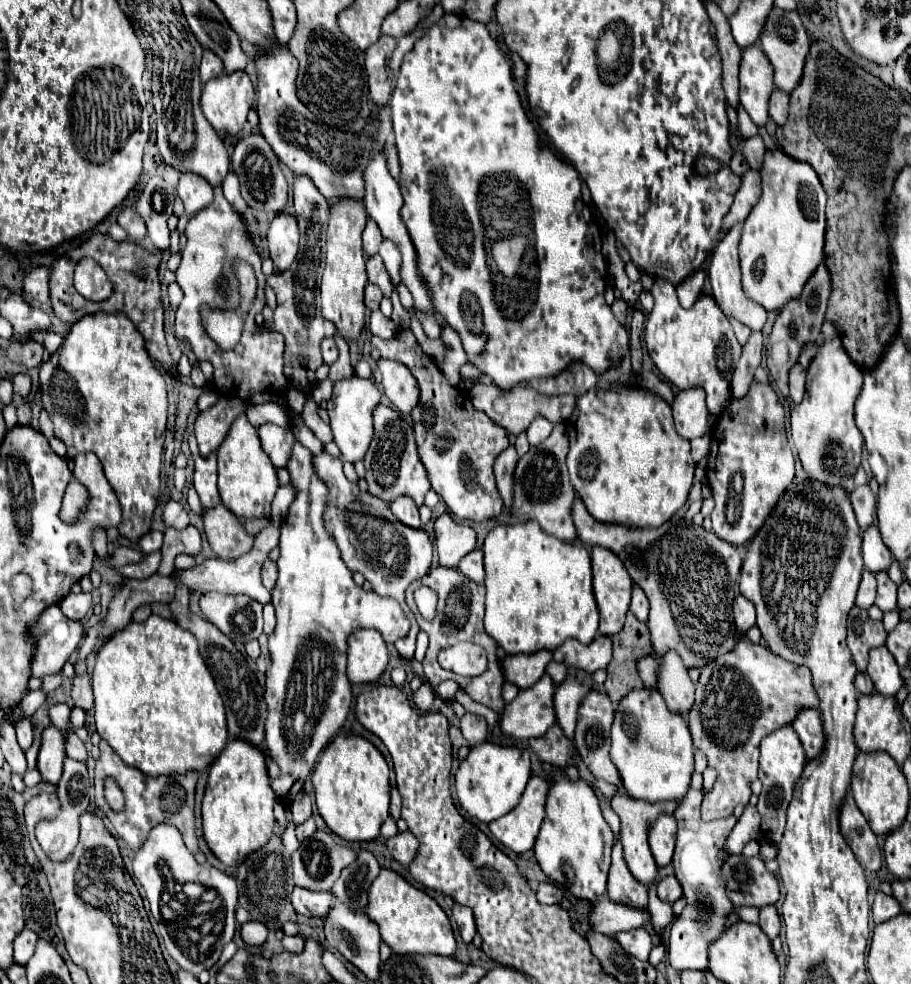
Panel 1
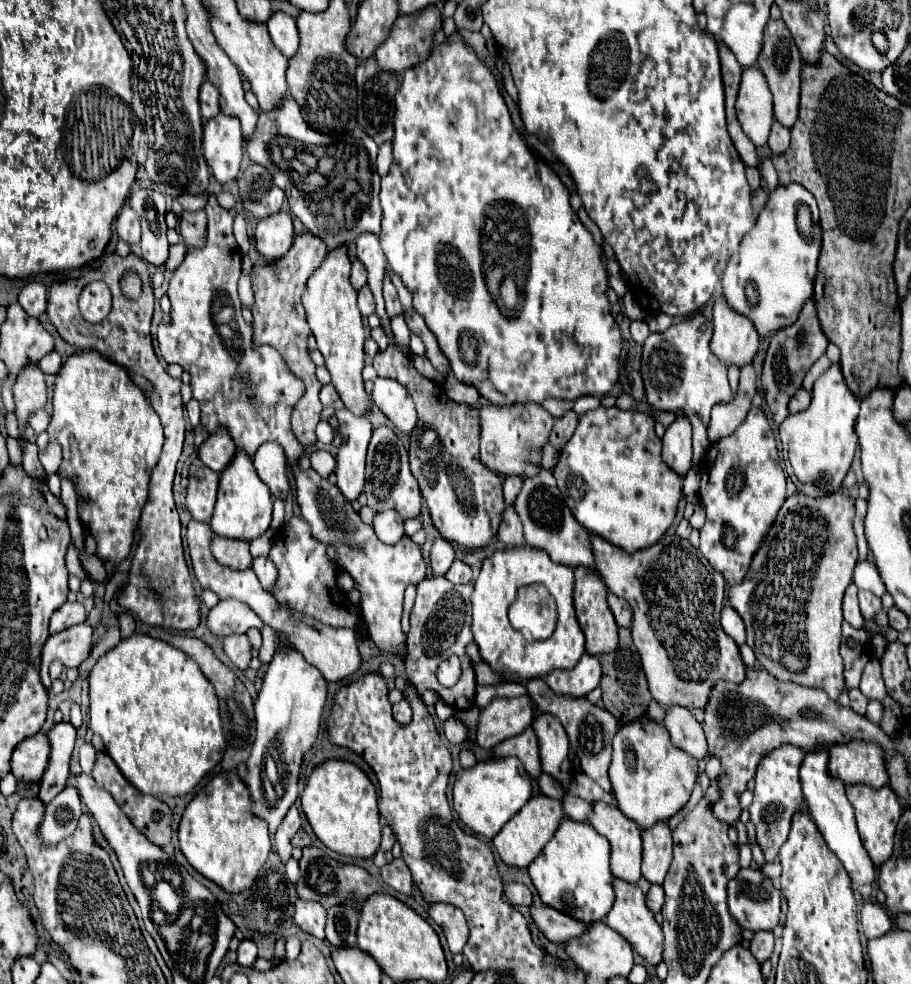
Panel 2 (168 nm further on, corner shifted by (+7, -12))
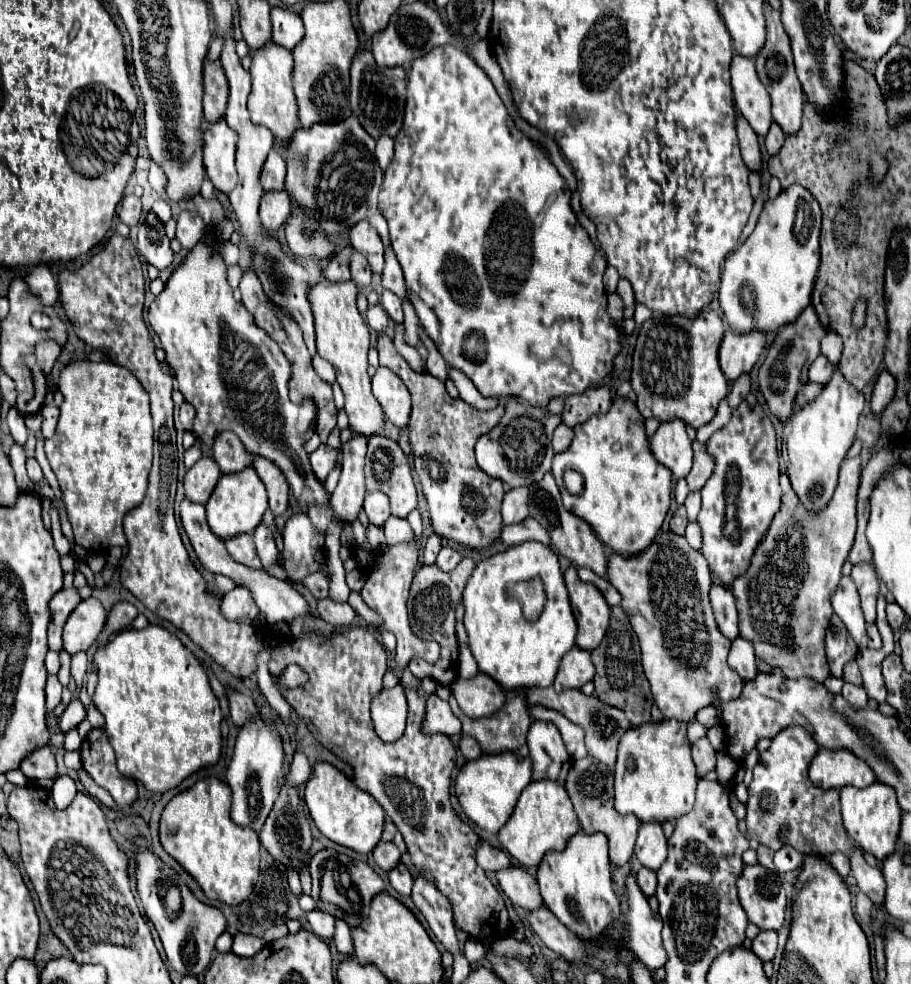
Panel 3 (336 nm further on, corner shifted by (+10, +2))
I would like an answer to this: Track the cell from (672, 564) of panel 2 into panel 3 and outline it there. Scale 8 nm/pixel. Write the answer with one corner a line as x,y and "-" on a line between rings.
659,532
651,546
637,556
619,556
609,554
607,562
607,580
621,594
621,608
625,610
631,628
635,630
643,656
643,670
651,684
653,700
665,718
675,718
681,722
691,722
703,706
711,706
711,690
717,688
717,696
727,702
739,698
743,690
743,680
729,666
727,654
731,640
721,634
709,608
709,590
711,590
711,570
705,562
705,556
691,548
685,536
673,532

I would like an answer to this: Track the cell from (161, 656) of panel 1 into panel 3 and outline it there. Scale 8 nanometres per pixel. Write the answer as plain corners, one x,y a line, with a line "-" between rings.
161,626
143,630
123,630
93,654
97,668
97,688
93,694
95,708
105,716
105,734
117,756
121,774
145,784
151,792
165,792
179,786
189,774
203,766
215,764
221,754
221,708
209,686
209,678
199,660
181,644
181,640

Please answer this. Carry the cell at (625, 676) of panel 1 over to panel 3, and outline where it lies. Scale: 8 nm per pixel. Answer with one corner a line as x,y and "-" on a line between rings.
613,606
611,608
611,624
609,630
603,638
603,642
591,650
591,658
593,664
597,668
597,674
593,678
595,682
595,694
611,706
617,706
619,710
625,712
625,716
629,718
631,726
641,726
645,722
651,722
651,706
653,706
653,698
651,698
651,690
649,690
649,682
643,674
643,666
641,666
641,650
639,650
639,640
623,612
621,606

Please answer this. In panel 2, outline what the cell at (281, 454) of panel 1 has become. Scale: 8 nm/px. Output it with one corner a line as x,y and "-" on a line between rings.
274,442
262,444
254,456
254,468
260,480
270,488
272,496
286,500
290,482
288,482
288,466
284,460
284,450

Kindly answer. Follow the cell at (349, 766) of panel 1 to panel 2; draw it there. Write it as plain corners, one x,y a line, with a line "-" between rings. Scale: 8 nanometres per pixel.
328,760
316,766
302,792
302,810
318,840
332,852
352,858
372,858
380,848
382,828
376,788
368,776
350,762

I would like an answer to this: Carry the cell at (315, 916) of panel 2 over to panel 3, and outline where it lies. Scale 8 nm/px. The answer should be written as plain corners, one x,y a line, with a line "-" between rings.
311,910
311,912
307,912
307,922
317,936
321,936
321,938
331,938
333,936
335,918
331,914
321,912
321,910

